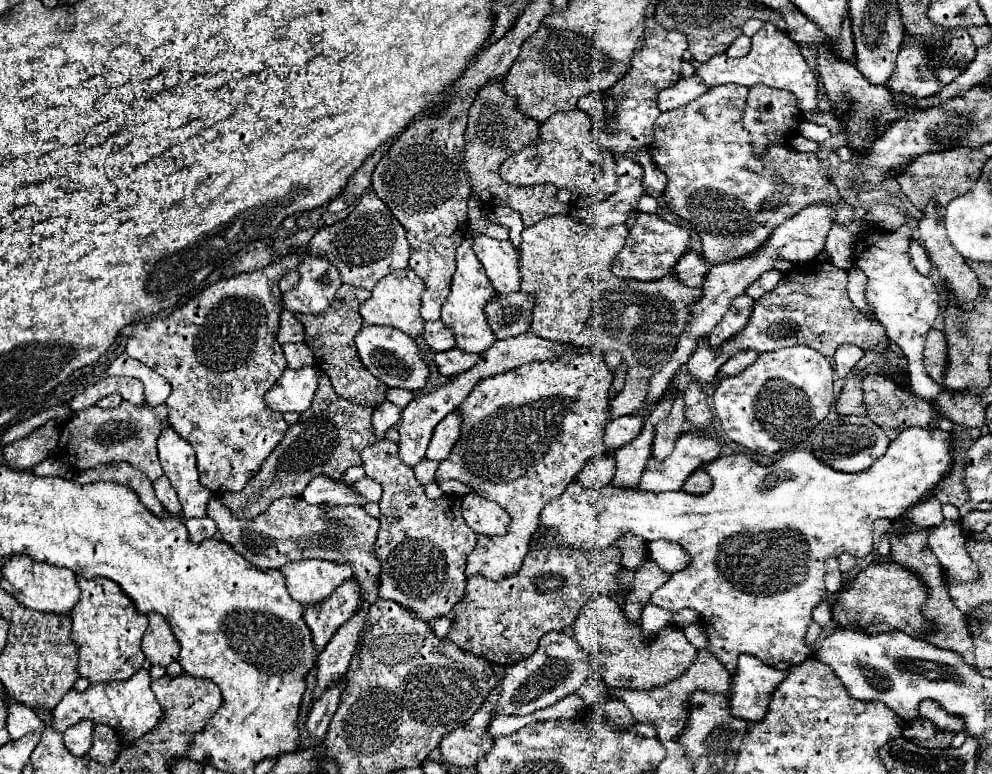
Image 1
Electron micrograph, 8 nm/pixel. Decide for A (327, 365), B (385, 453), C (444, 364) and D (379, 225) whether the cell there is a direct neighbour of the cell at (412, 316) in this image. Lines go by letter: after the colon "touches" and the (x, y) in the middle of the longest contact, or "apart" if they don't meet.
A: touches (359, 307)
B: apart
C: apart
D: touches (387, 274)

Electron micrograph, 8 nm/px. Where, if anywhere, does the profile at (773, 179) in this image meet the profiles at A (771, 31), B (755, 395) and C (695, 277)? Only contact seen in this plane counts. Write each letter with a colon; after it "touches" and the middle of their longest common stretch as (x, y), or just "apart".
A: touches (730, 83)
B: apart
C: touches (707, 259)

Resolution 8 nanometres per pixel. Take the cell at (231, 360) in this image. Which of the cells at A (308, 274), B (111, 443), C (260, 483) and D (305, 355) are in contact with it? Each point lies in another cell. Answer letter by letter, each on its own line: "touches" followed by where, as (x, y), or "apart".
A: touches (301, 261)
B: touches (168, 413)
C: touches (260, 466)
D: touches (284, 356)

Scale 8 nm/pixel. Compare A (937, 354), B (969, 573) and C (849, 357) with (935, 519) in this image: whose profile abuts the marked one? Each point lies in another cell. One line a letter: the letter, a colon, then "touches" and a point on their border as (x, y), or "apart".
A: apart
B: touches (937, 525)
C: apart

